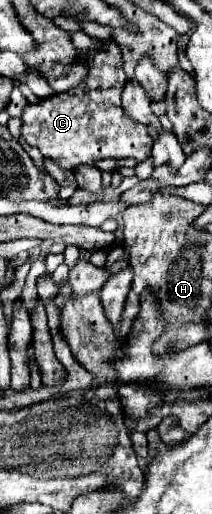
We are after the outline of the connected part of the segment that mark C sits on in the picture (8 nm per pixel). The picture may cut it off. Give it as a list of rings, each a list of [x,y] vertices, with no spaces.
[[[113,40],[105,44],[105,52],[83,52],[89,66],[87,88],[45,98],[35,106],[29,104],[21,116],[23,138],[65,170],[73,170],[79,164],[93,164],[97,158],[135,158],[143,162],[151,156],[153,138],[149,140],[147,128],[133,122],[121,110],[121,92],[127,82],[121,50]]]

